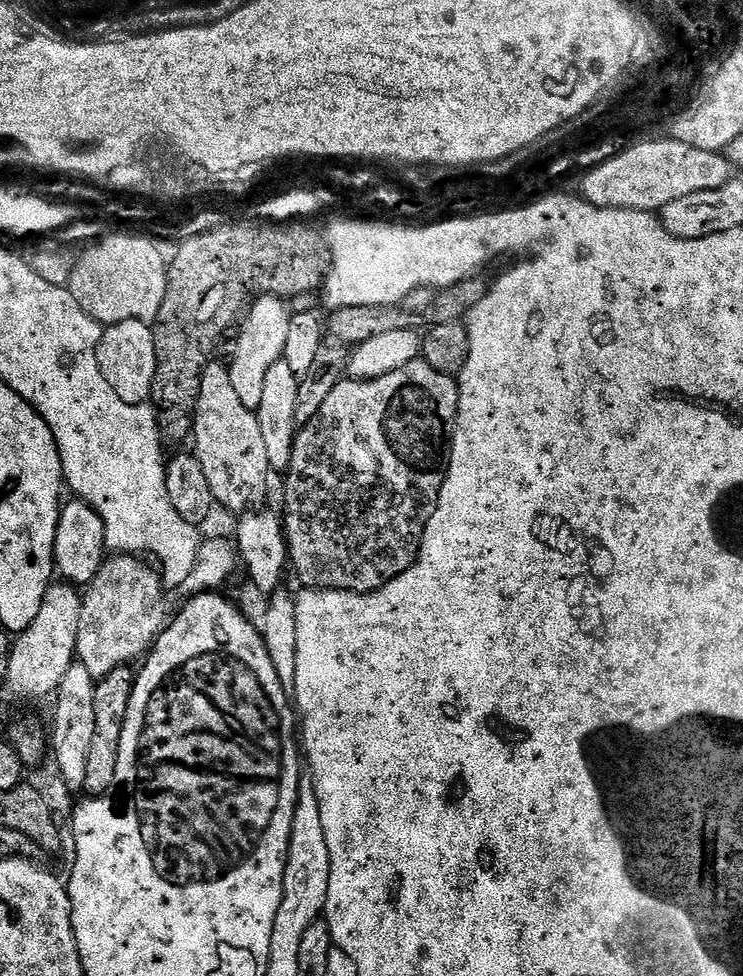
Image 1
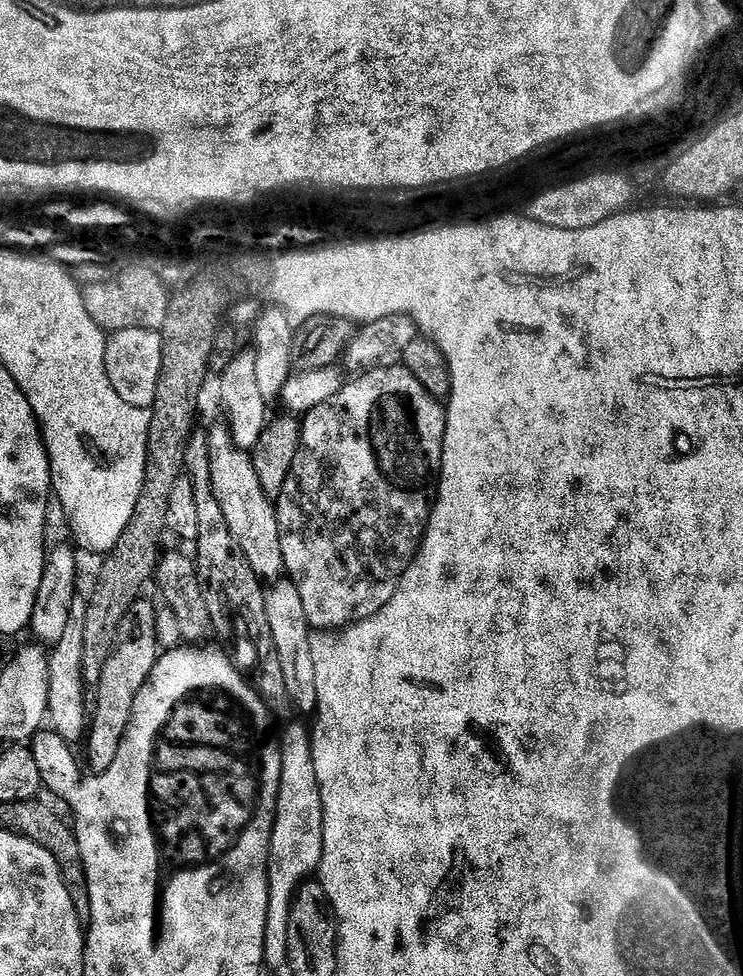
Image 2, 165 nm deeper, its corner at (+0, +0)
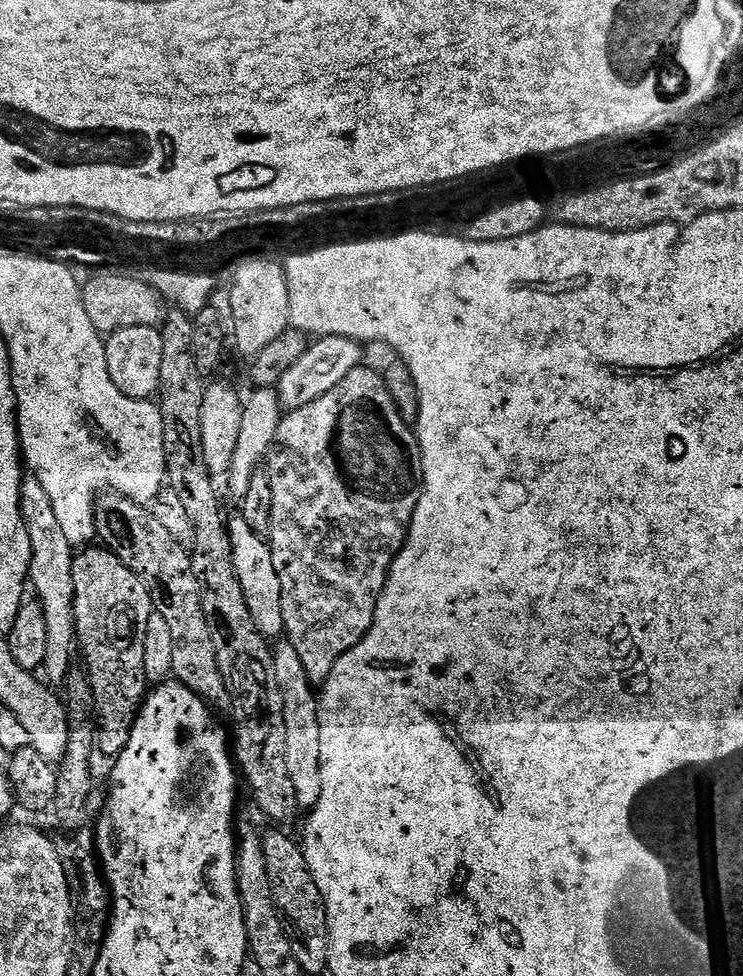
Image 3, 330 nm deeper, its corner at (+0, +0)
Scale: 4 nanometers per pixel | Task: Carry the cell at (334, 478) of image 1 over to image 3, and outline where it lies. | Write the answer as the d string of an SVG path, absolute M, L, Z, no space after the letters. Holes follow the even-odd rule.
M359 366L328 393L281 419L266 457L266 473L273 491L270 543L274 570L282 582L284 631L298 650L310 682L320 686L338 658L358 646L374 622L388 571L404 548L408 523L424 487L420 444L414 428L403 420L383 375Z

